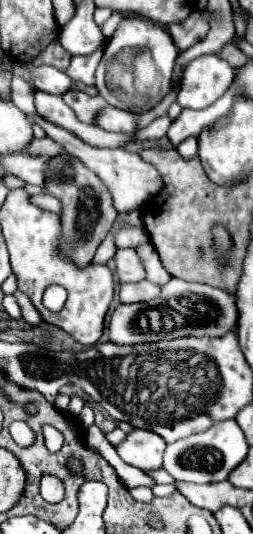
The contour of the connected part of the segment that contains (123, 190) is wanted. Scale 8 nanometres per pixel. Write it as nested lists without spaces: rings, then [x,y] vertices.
[[[34,116],[34,122],[46,132],[46,136],[50,136],[52,140],[56,140],[58,144],[64,146],[66,152],[74,154],[76,158],[80,158],[92,172],[96,172],[102,182],[108,186],[112,198],[114,198],[114,208],[118,212],[130,212],[130,210],[136,210],[140,208],[146,200],[150,200],[152,196],[158,194],[158,190],[162,190],[162,178],[158,174],[158,170],[154,166],[150,166],[148,162],[144,162],[138,154],[134,152],[126,152],[122,148],[116,148],[116,150],[110,150],[110,148],[94,148],[94,146],[88,146],[86,142],[82,142],[78,136],[74,136],[72,132],[64,130],[64,128],[58,128],[46,120],[42,120],[40,116]]]

